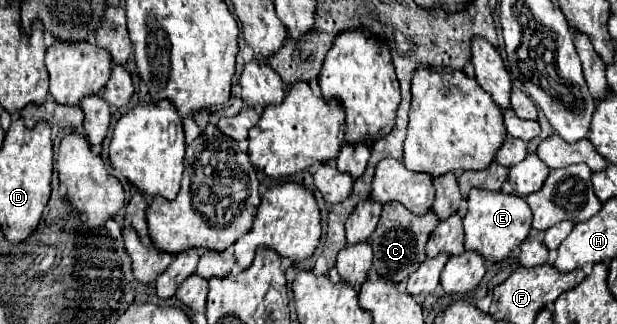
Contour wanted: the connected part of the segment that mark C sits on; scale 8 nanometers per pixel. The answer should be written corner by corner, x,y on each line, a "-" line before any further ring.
386,204
382,208
382,216
378,222
376,232
372,234
370,246
374,250
374,264
372,264
372,276
390,280
394,284
402,284
408,280
412,272
420,268
420,264
426,260
424,246
430,238
430,232
438,226
436,214
430,210
424,216
414,216
410,210
406,210
402,204

